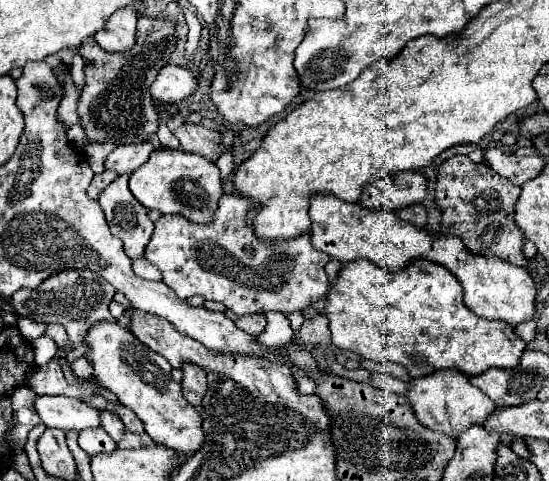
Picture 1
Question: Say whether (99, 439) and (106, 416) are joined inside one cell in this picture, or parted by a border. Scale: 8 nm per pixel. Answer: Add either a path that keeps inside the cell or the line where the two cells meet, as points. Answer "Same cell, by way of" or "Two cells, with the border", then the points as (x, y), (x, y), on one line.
Two cells, with the border (102, 427), (113, 437), (113, 440), (115, 440), (116, 443), (118, 443)

